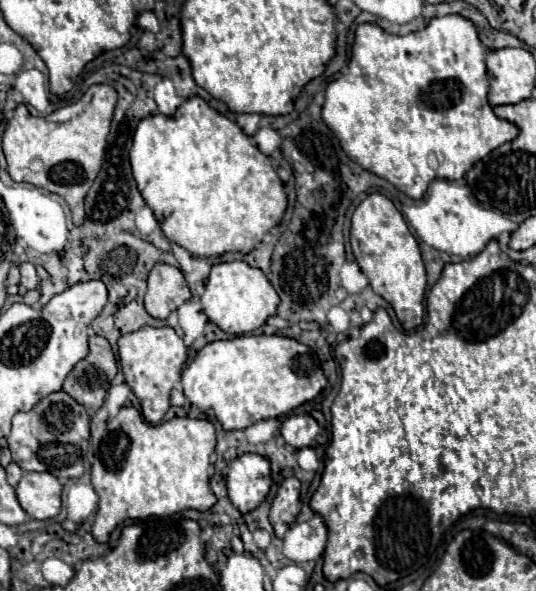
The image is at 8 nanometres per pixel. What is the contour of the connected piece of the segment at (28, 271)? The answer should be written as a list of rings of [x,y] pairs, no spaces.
[[[23,262],[19,268],[21,268],[21,284],[27,290],[35,290],[39,286],[39,276],[37,276],[35,266],[31,262]]]

